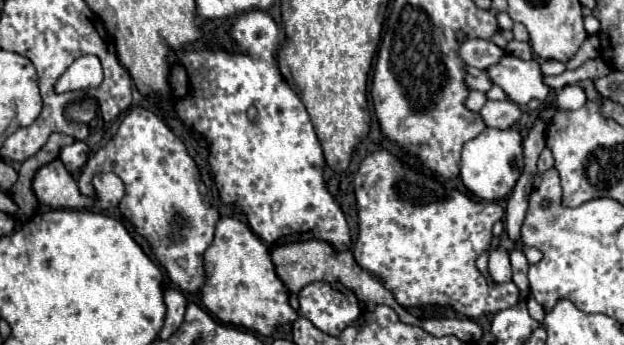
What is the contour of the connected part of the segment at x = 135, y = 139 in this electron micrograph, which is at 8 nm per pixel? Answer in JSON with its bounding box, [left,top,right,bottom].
[79,108,219,292]

